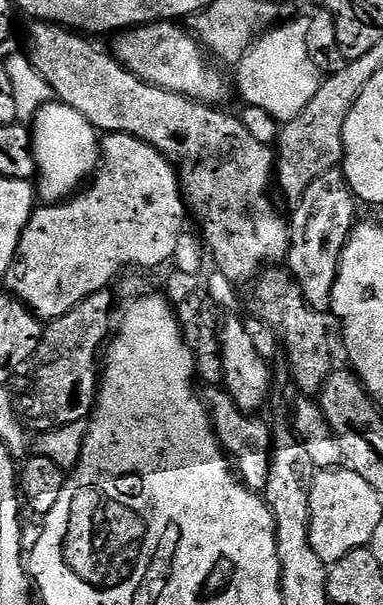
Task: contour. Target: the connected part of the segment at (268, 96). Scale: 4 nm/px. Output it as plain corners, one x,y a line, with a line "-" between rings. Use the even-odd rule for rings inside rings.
299,19
280,24
267,31
238,64
239,89
251,105
286,123
293,120
310,104
323,81
311,55
309,37
311,23

